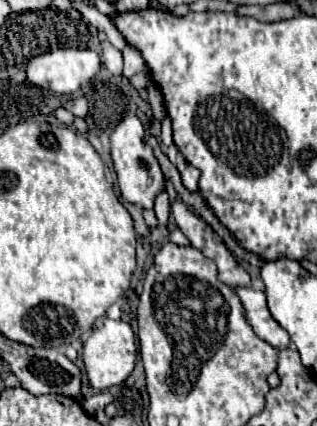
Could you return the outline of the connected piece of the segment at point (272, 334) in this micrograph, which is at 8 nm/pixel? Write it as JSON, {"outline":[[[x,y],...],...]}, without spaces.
{"outline":[[[237,287],[235,293],[239,295],[245,311],[247,311],[247,319],[251,323],[251,327],[255,329],[255,333],[267,341],[269,345],[277,347],[277,349],[287,349],[289,345],[289,335],[287,331],[271,317],[269,309],[267,309],[267,299],[263,291],[255,291],[251,287]]]}

